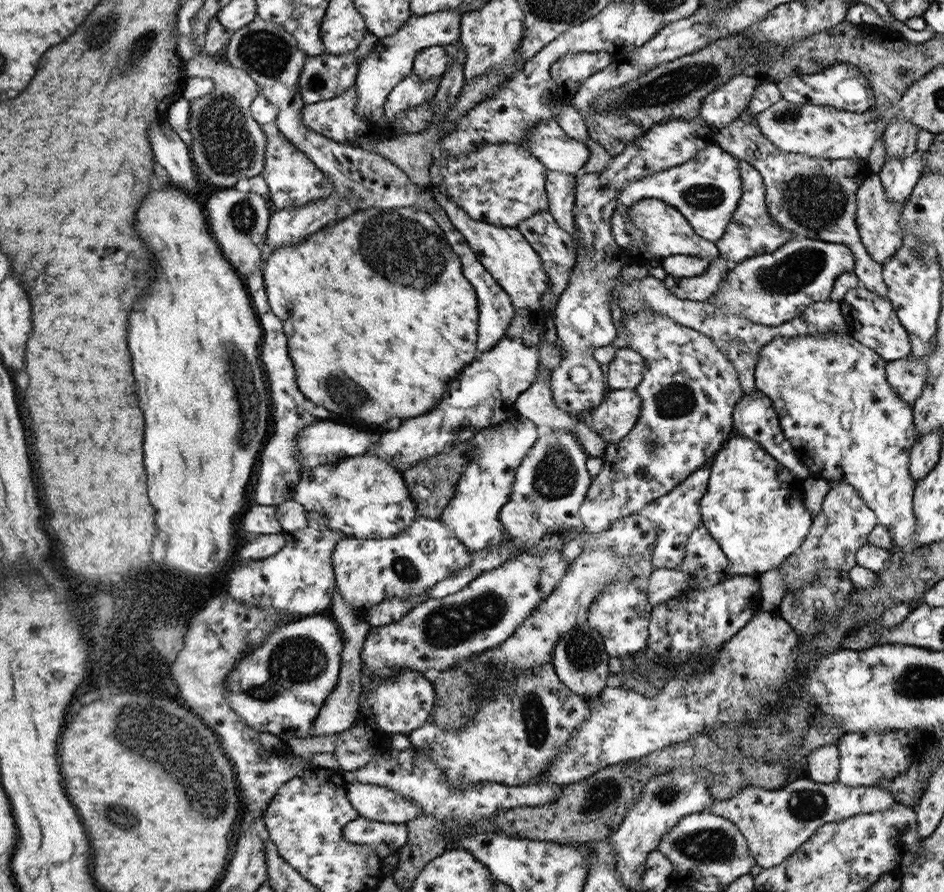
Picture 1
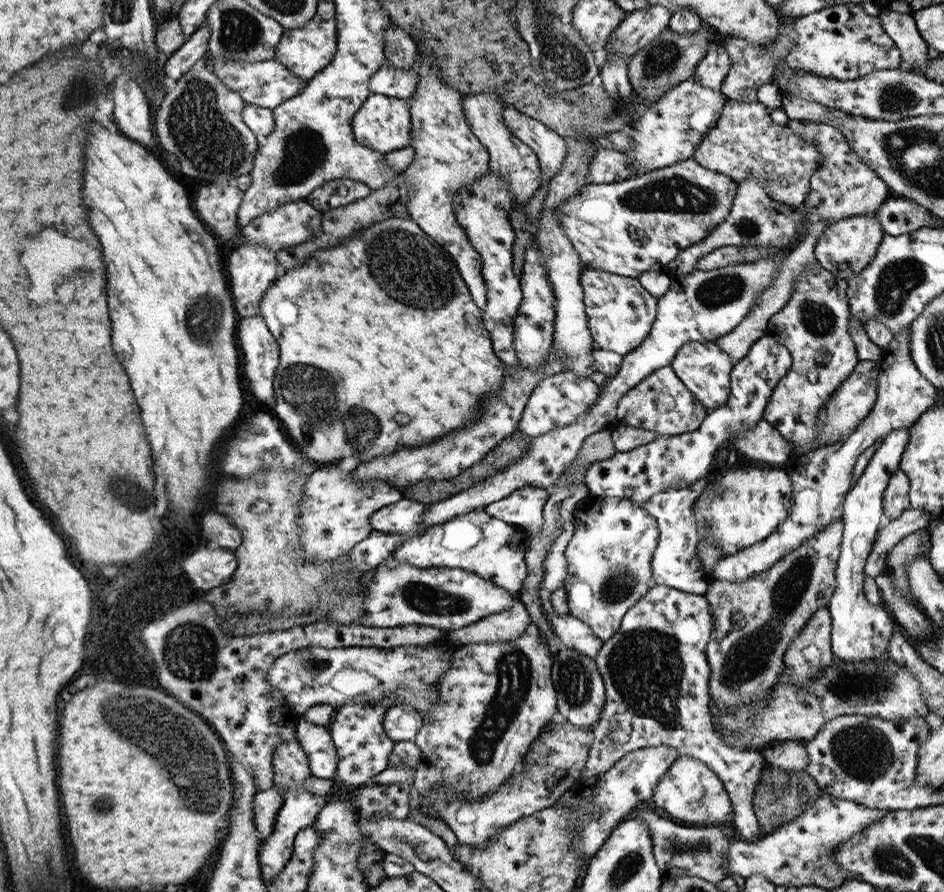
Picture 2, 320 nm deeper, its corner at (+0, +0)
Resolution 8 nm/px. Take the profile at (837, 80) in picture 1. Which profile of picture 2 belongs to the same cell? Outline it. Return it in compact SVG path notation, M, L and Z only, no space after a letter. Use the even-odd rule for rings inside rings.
M840 4L819 10L814 14L793 20L795 34L795 47L785 58L786 66L790 68L790 74L794 76L794 70L802 70L812 76L835 78L836 80L856 80L878 70L896 70L901 65L900 49L882 28L880 19L869 15L862 5Z

